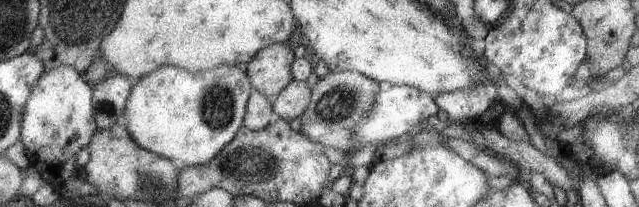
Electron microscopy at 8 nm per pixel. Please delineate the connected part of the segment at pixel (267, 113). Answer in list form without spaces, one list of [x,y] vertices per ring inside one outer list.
[[[253,91],[248,101],[243,127],[251,131],[261,131],[279,119],[273,104],[277,97],[269,97],[259,91]]]

